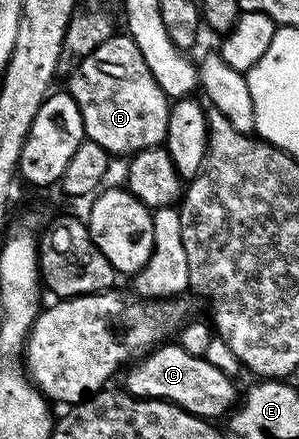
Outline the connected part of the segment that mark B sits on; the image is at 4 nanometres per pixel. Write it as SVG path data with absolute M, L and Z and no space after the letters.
M113 34L99 45L74 68L66 84L67 93L80 109L85 139L98 144L109 155L128 156L137 150L153 149L167 139L170 100L127 34Z

